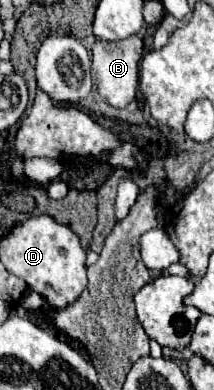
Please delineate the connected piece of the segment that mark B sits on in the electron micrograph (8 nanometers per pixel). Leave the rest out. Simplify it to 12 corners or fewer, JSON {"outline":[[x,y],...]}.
{"outline":[[143,40],[93,44],[91,76],[101,98],[136,98]]}

